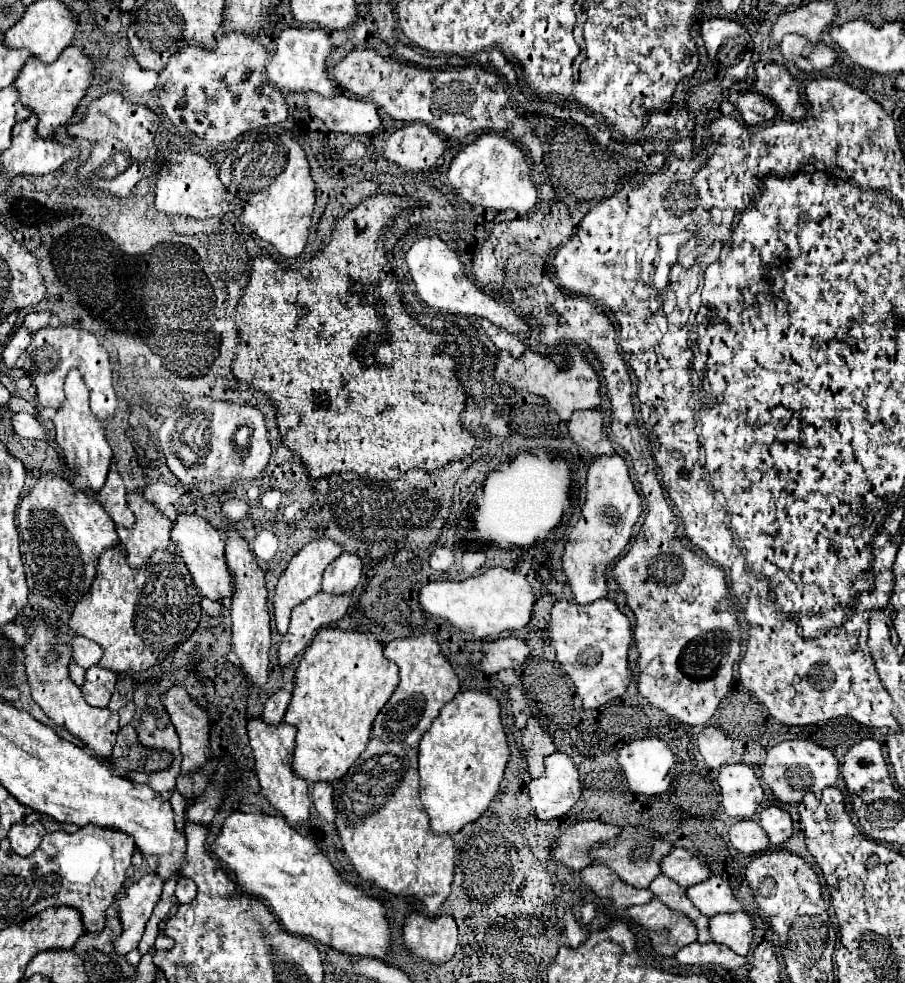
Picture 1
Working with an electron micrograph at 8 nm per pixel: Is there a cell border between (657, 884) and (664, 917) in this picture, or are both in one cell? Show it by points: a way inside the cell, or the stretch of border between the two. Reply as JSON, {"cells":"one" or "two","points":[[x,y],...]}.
{"cells":"two","points":[[653,899],[661,900],[662,904],[665,904],[668,908],[674,909],[675,911],[684,914],[684,916],[687,916],[696,927],[697,941]]}

